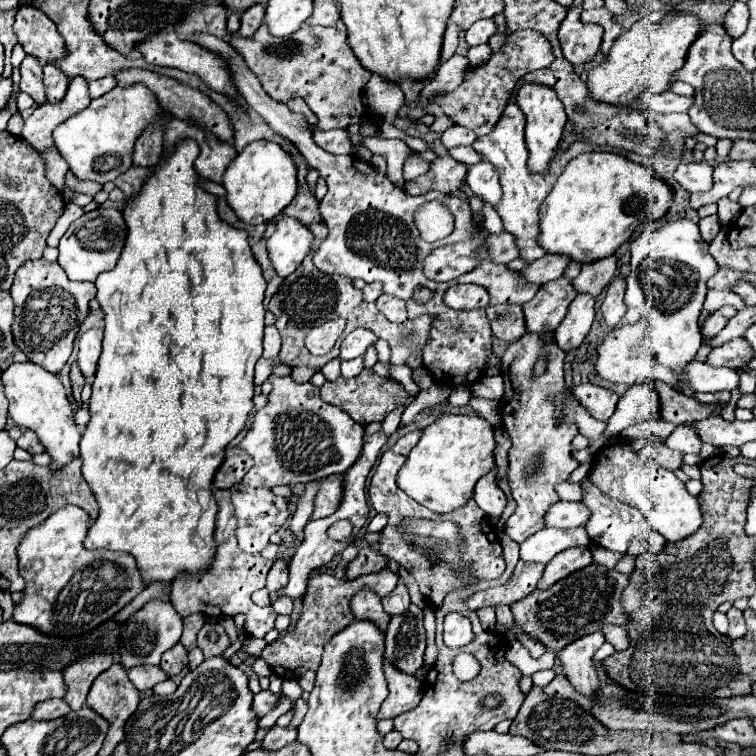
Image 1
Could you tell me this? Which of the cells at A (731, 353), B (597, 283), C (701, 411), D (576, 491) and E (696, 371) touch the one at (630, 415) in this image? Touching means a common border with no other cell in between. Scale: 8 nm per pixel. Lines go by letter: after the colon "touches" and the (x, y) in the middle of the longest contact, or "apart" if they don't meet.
A: apart
B: apart
C: touches (659, 401)
D: apart
E: apart

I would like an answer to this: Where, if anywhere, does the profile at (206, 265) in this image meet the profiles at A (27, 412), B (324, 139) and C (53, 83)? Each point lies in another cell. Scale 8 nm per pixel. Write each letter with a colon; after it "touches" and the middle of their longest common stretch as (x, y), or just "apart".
A: touches (79, 443)
B: apart
C: apart

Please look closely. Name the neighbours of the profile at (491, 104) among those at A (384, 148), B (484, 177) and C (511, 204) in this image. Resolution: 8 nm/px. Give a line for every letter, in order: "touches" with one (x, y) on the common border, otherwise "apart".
A: apart
B: apart
C: touches (497, 121)

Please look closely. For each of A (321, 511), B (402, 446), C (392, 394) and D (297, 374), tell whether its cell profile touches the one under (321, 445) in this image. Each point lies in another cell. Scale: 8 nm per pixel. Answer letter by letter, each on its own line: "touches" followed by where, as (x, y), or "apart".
A: touches (331, 475)
B: apart
C: touches (340, 409)
D: touches (297, 382)

